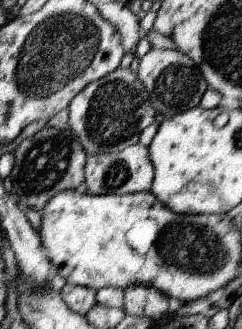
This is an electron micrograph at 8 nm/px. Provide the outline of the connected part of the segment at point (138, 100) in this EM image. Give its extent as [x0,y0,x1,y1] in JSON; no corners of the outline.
[67,67,157,157]

